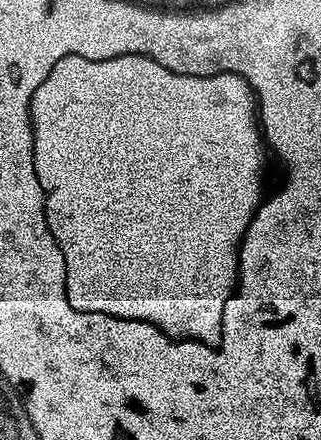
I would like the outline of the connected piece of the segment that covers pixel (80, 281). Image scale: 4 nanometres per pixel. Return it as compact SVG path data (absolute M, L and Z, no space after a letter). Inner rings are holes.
M119 52L117 57L81 57L73 53L64 59L60 59L48 71L48 79L36 87L30 104L30 126L34 132L34 166L36 167L36 179L40 179L40 187L46 196L46 222L52 231L52 239L60 247L64 255L64 267L66 268L66 298L68 303L76 311L88 311L100 315L112 315L120 319L136 319L147 321L156 327L160 327L167 335L175 339L187 341L199 341L205 345L217 346L222 339L222 316L224 315L224 303L228 303L230 294L234 292L234 286L238 283L238 246L242 244L242 237L246 234L248 223L252 215L258 210L264 200L262 193L262 172L266 169L266 157L268 150L264 144L260 122L258 120L258 107L254 100L254 91L250 88L245 77L235 73L209 73L206 77L195 77L192 73L173 73L168 67L160 67L147 54Z

